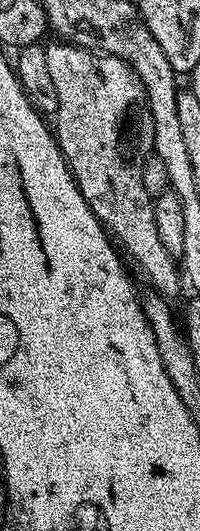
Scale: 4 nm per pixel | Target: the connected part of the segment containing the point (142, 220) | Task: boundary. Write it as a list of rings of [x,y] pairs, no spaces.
[[[75,42],[47,43],[45,50],[48,71],[52,77],[52,86],[56,86],[58,99],[58,114],[53,117],[52,124],[56,129],[58,148],[78,182],[78,189],[84,194],[96,219],[120,248],[122,243],[121,251],[138,263],[139,270],[150,279],[155,290],[166,296],[176,295],[178,280],[180,284],[180,268],[175,257],[160,240],[154,221],[155,197],[150,196],[144,188],[144,166],[156,148],[156,121],[154,113],[150,111],[150,98],[141,75],[130,65],[130,61],[91,50]]]

